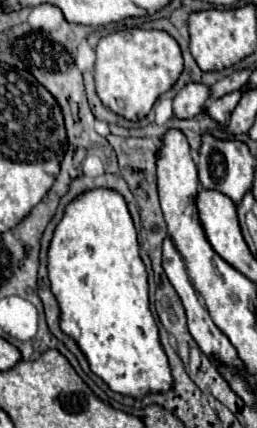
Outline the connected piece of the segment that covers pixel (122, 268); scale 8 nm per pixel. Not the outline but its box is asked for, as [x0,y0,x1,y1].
[48,188,174,398]

